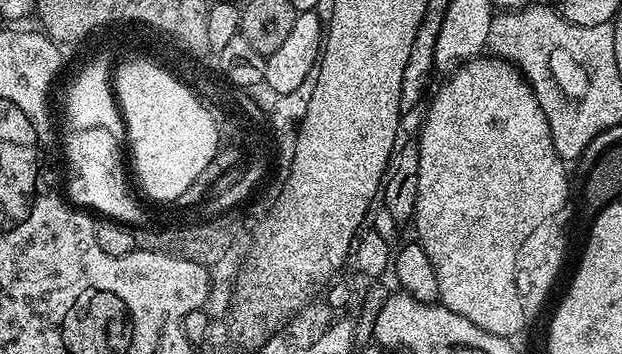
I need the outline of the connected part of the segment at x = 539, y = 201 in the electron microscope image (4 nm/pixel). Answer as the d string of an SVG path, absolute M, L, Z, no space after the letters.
M476 58L466 60L458 64L444 78L441 89L433 96L429 109L425 112L425 121L421 124L421 137L415 140L419 150L419 194L417 195L417 210L415 213L415 225L417 224L416 243L423 246L427 258L431 258L431 266L435 266L435 274L439 278L440 303L447 310L455 310L455 314L463 314L467 322L473 320L481 327L488 329L489 334L496 336L502 333L514 332L514 329L522 325L521 304L517 304L517 288L513 288L513 248L517 248L517 240L541 220L541 216L549 216L561 200L571 200L569 190L569 172L566 161L556 152L555 142L552 140L551 126L548 124L547 115L543 112L533 86L521 75L520 68L508 60L500 58Z

